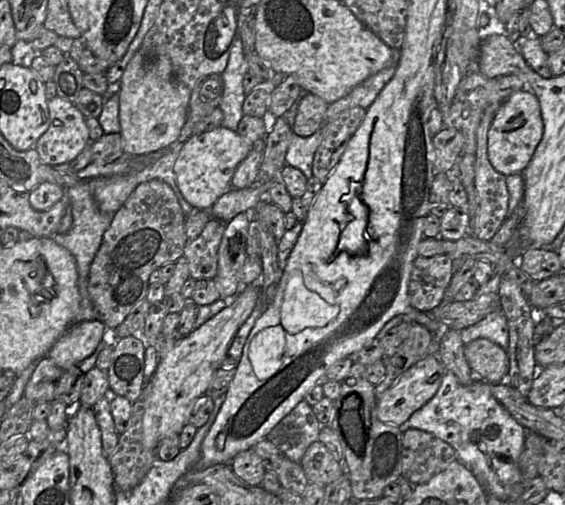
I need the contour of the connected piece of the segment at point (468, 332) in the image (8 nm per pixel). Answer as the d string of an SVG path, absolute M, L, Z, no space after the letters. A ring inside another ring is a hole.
M500 307L479 322L460 330L464 345L477 338L487 338L508 352L509 329L507 318Z

